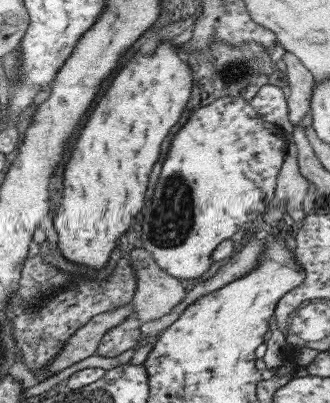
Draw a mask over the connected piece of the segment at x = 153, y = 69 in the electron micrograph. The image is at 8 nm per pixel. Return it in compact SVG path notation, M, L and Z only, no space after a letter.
M163 42L157 45L151 56L135 56L116 72L109 88L99 98L93 112L87 116L83 128L77 132L73 149L63 169L61 203L49 224L57 234L56 247L61 256L67 262L85 266L93 272L107 266L109 254L117 246L119 238L133 224L135 214L141 212L151 166L159 160L161 144L179 120L181 110L189 100L191 68L187 68L187 57L182 55L179 46Z

